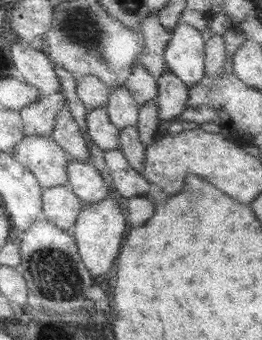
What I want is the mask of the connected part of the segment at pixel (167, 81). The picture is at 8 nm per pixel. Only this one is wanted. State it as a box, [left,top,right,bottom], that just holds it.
[156,68,188,120]

